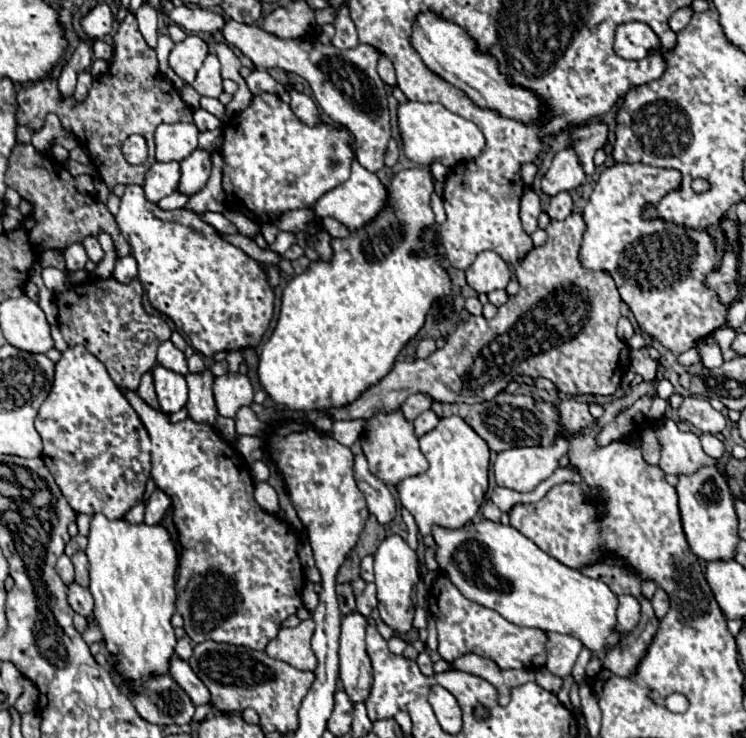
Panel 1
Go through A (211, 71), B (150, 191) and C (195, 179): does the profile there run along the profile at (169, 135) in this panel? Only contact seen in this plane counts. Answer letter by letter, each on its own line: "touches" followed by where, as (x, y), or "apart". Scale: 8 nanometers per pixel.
A: apart
B: touches (168, 161)
C: touches (188, 156)

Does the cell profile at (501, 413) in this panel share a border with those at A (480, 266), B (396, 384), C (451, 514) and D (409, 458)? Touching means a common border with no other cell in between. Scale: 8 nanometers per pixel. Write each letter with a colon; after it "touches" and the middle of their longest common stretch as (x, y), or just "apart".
A: apart
B: touches (474, 403)
C: touches (471, 428)
D: apart

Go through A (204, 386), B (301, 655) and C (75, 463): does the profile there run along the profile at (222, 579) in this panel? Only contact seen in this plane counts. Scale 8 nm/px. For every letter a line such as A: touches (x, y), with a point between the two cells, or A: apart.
A: touches (200, 422)
B: touches (272, 638)
C: touches (145, 430)

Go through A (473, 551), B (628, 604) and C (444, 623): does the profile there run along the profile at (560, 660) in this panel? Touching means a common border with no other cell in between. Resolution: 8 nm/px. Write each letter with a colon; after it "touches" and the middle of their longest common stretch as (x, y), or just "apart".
A: touches (567, 634)
B: apart
C: touches (545, 649)

